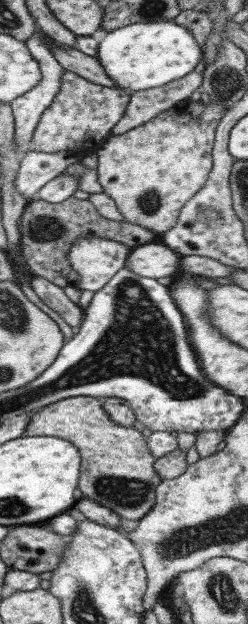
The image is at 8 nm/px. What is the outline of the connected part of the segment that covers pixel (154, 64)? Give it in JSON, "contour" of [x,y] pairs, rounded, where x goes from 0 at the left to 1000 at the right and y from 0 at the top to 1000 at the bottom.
{"contour":[[[573,34],[524,37],[484,45],[431,51],[403,64],[387,77],[387,95],[419,107],[427,120],[468,135],[468,141],[492,141],[532,149],[629,141],[698,128],[734,125],[758,119],[806,99],[806,72],[774,59],[758,46],[694,34]]]}

